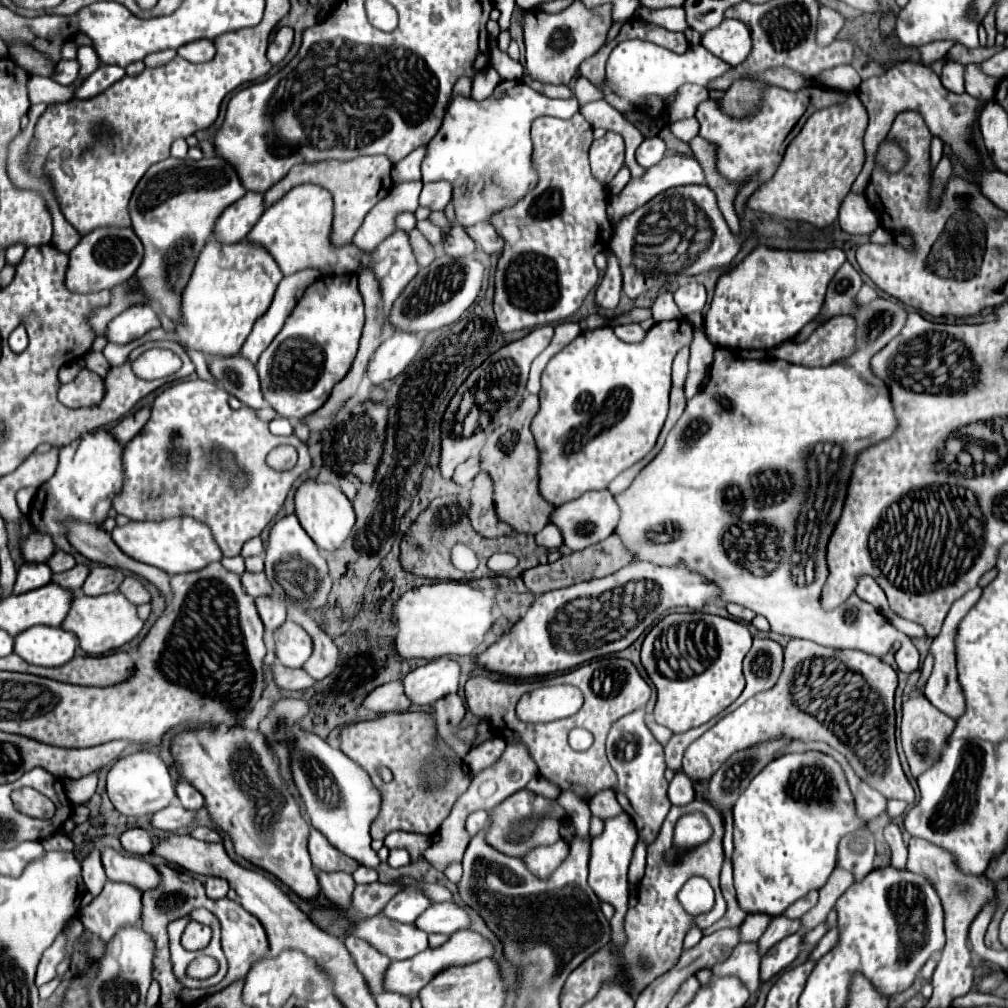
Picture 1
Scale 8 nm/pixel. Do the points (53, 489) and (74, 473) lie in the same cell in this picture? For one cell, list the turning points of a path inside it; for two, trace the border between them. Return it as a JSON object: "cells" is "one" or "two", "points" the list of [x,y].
{"cells":"one","points":[[54,487]]}

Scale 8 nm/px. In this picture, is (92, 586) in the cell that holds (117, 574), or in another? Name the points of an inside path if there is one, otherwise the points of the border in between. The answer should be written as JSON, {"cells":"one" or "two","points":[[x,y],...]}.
{"cells":"one","points":[[105,579]]}

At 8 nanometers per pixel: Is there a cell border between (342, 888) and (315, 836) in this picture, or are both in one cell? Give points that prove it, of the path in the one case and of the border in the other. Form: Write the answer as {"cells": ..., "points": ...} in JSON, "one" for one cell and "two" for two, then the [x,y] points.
{"cells":"two","points":[[317,871],[325,870],[330,872],[332,870],[345,870],[347,873],[351,874]]}

